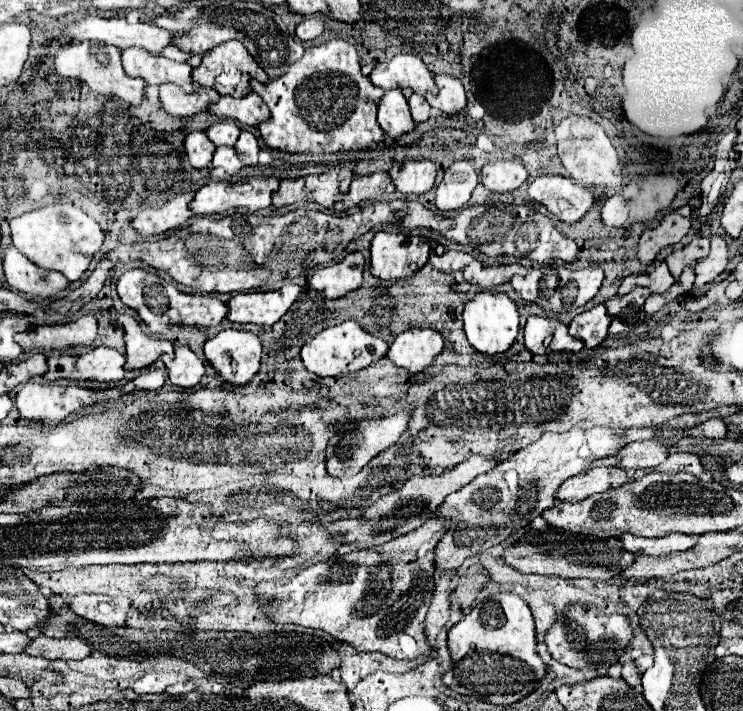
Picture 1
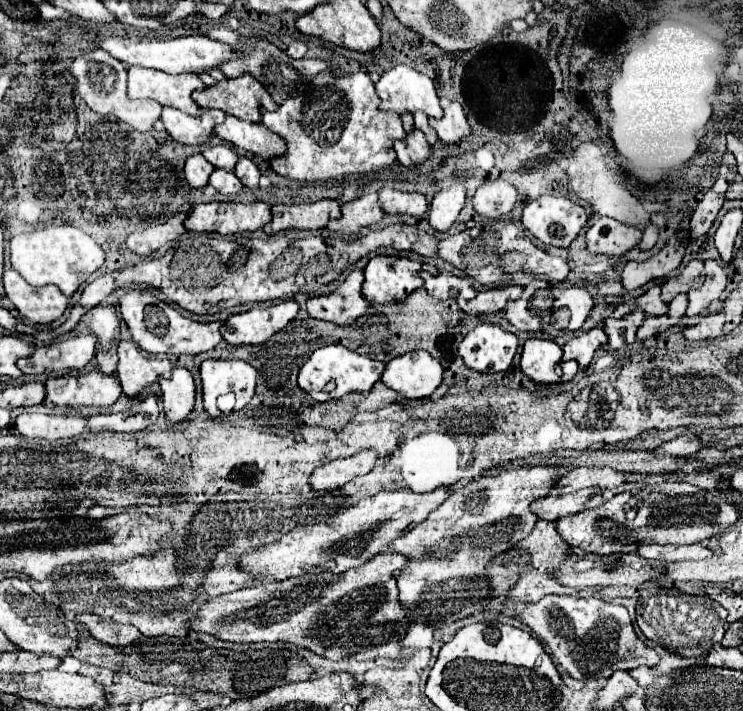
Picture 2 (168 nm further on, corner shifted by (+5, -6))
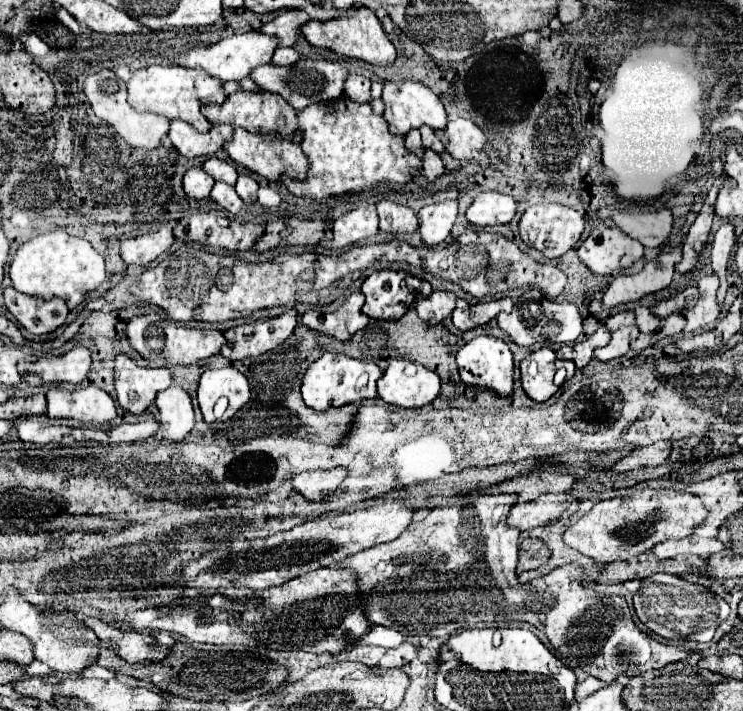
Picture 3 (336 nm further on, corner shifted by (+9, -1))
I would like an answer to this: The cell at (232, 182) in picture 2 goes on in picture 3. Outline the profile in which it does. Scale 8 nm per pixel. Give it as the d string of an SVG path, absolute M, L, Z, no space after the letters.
M221 181L215 183L215 187L211 191L211 199L231 215L237 215L241 211L241 207L243 207L243 201L241 201L241 197L237 197L235 189L221 183Z

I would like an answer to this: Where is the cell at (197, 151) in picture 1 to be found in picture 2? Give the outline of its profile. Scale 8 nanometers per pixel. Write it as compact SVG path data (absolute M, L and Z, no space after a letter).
M193 154L185 162L185 178L189 186L199 188L205 186L209 180L209 174L213 172L213 164L203 158L203 154Z

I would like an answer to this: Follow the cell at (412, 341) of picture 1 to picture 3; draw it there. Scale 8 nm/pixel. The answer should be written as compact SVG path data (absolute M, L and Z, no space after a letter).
M393 359L381 381L377 383L379 397L403 409L419 409L429 405L441 393L439 375L409 359Z

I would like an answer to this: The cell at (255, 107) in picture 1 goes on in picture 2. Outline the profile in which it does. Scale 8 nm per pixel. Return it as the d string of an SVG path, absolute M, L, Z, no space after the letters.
M227 114L225 122L215 126L215 134L233 146L257 154L265 160L273 158L275 154L285 154L285 140L267 130L263 122L247 122Z

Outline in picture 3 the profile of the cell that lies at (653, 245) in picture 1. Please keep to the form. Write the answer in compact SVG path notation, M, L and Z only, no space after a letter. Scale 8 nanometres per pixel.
M645 265L637 275L619 275L603 295L603 309L639 301L655 291L667 289L673 281L675 265Z

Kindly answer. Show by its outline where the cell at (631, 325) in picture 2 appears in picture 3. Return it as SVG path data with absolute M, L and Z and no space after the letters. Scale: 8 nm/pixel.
M635 325L631 327L621 327L611 335L611 343L603 349L595 351L595 359L599 361L611 361L611 359L621 359L629 353L629 343L639 337L639 331Z

